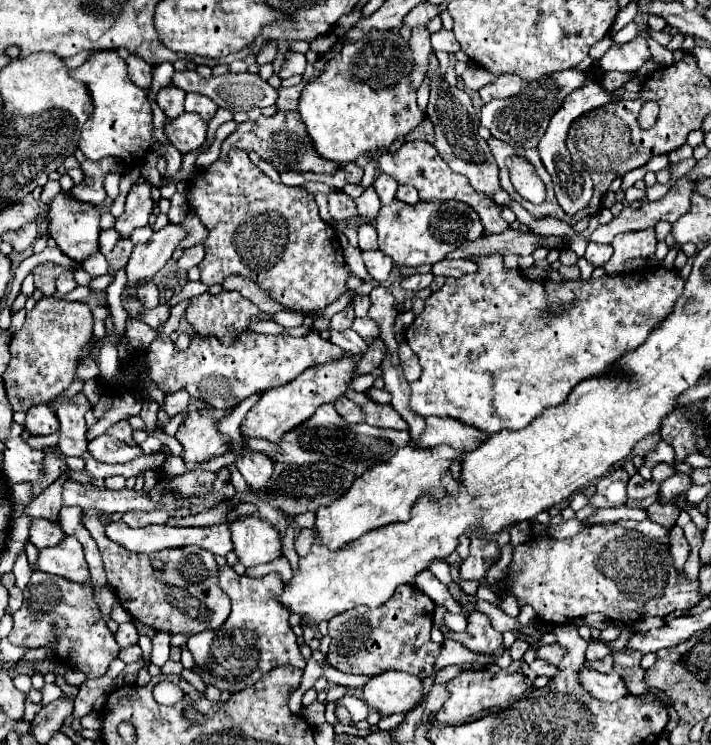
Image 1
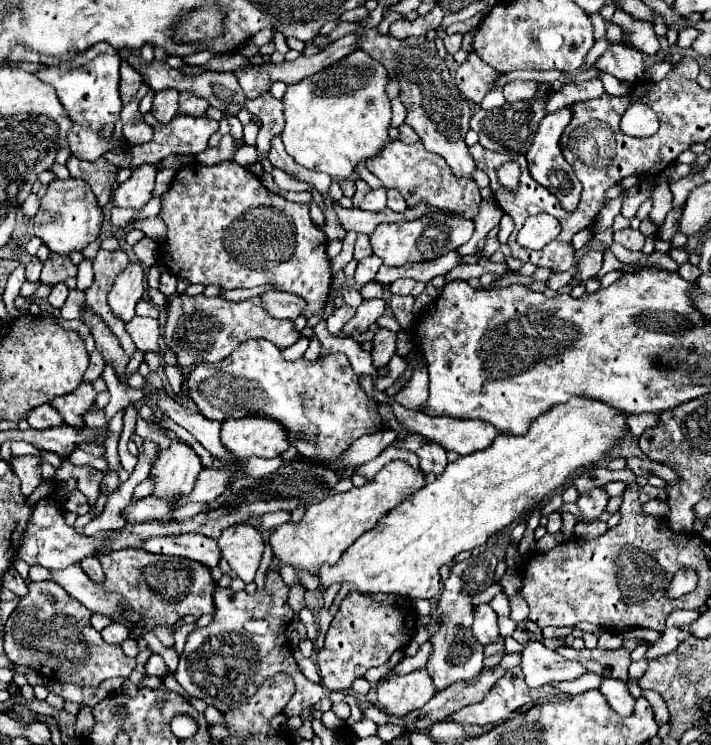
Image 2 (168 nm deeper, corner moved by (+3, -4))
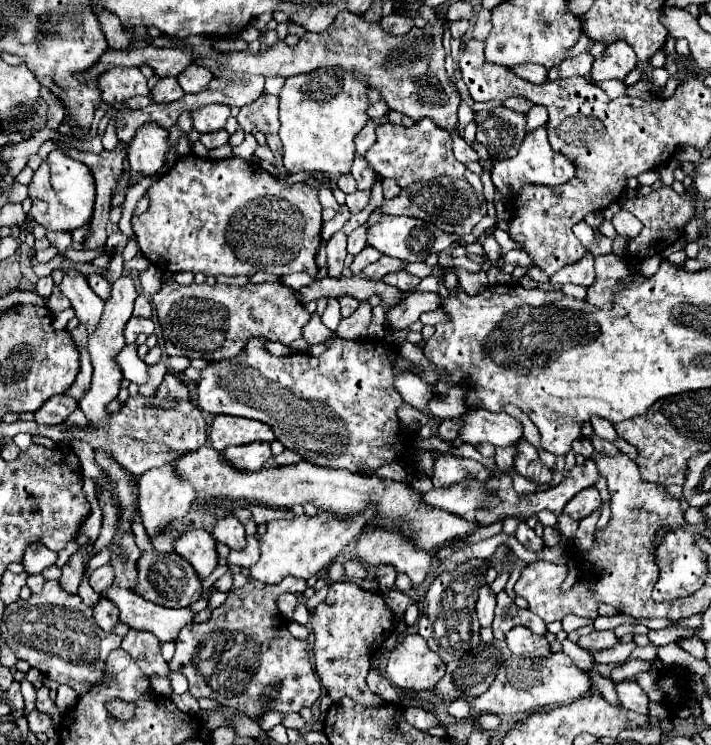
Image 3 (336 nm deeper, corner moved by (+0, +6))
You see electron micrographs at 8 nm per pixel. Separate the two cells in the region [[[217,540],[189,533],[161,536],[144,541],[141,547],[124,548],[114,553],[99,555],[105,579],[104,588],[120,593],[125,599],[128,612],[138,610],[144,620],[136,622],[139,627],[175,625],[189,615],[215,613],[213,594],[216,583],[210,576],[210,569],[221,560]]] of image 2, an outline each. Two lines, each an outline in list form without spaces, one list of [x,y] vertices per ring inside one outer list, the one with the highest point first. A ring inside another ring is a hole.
[[[195,533],[153,537],[149,541],[144,541],[141,548],[152,554],[163,554],[201,562],[207,566],[207,569],[217,567],[222,556],[217,540]]]
[[[141,547],[124,548],[114,553],[97,557],[102,565],[105,579],[104,588],[109,592],[120,593],[125,599],[128,612],[138,610],[144,620],[136,622],[139,627],[175,625],[189,615],[215,613],[213,594],[216,583],[210,576],[210,569],[187,558],[163,554],[152,554]]]

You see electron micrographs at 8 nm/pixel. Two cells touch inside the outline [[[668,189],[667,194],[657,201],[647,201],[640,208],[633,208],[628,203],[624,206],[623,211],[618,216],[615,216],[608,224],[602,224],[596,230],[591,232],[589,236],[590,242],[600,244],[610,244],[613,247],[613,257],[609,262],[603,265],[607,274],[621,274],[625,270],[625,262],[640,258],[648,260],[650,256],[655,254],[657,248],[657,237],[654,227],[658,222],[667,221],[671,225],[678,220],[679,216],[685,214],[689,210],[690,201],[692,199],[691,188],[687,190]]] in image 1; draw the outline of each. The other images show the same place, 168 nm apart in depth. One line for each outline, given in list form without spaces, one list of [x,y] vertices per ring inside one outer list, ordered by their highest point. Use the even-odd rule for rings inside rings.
[[[691,188],[687,190],[668,189],[667,194],[657,201],[647,201],[640,208],[628,203],[623,211],[608,224],[602,224],[589,236],[590,242],[610,244],[617,234],[654,229],[658,222],[667,221],[671,225],[679,216],[689,210],[692,199]]]
[[[654,229],[640,230],[617,234],[611,241],[613,257],[603,265],[607,274],[621,274],[625,270],[625,262],[640,258],[648,260],[655,254],[657,237]]]

